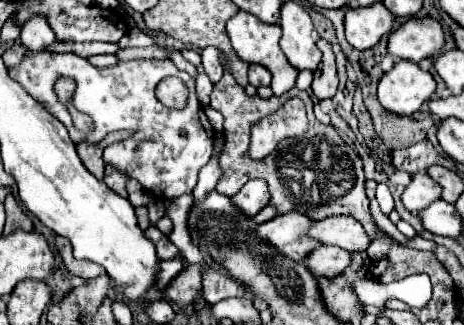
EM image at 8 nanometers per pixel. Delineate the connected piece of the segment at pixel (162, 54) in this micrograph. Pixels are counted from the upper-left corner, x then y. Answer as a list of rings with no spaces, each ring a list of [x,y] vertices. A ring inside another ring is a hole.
[[[153,44],[149,48],[125,48],[125,50],[119,50],[117,58],[167,58],[169,60],[169,54]]]

